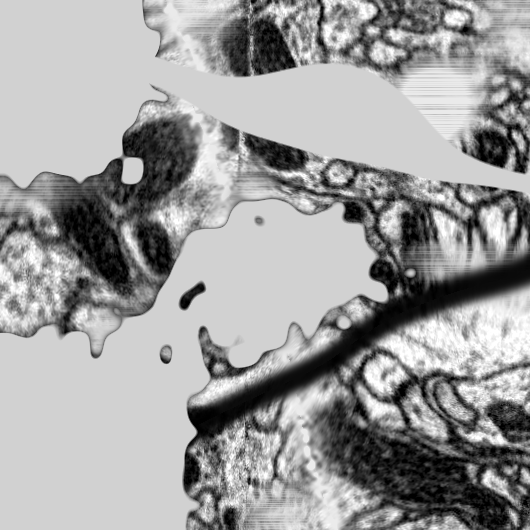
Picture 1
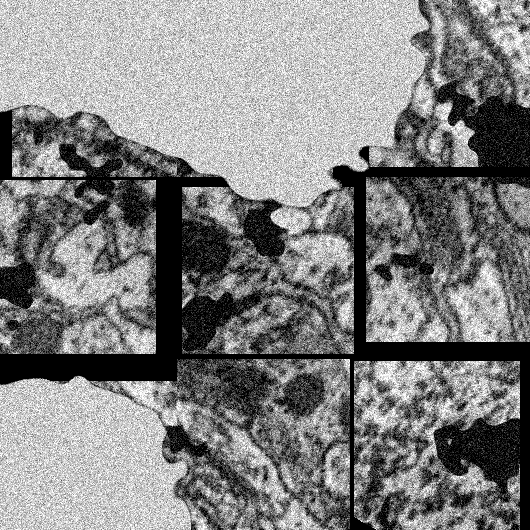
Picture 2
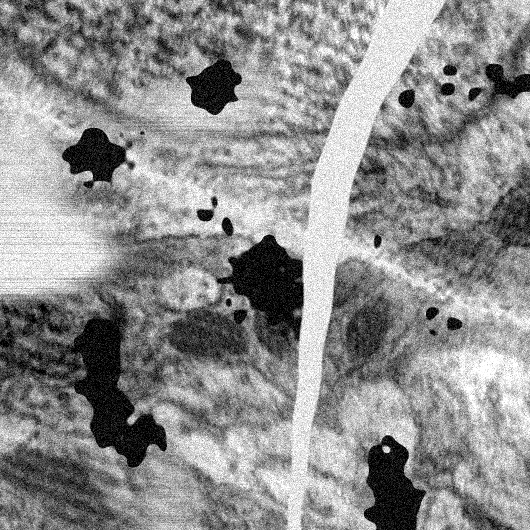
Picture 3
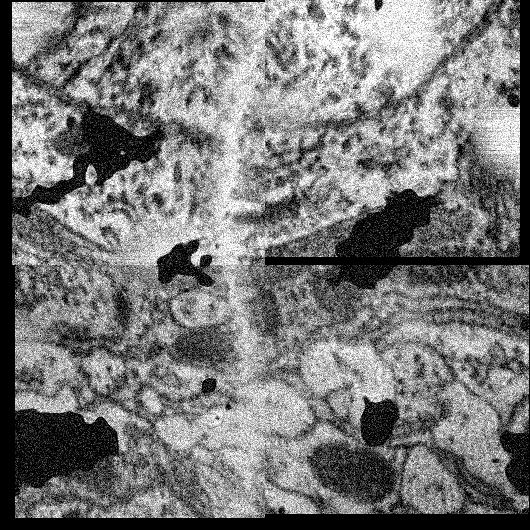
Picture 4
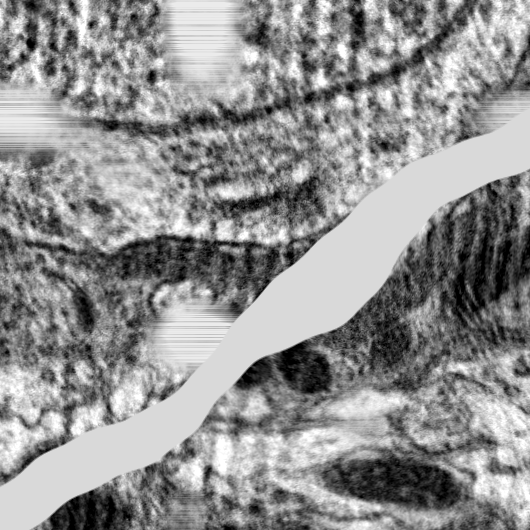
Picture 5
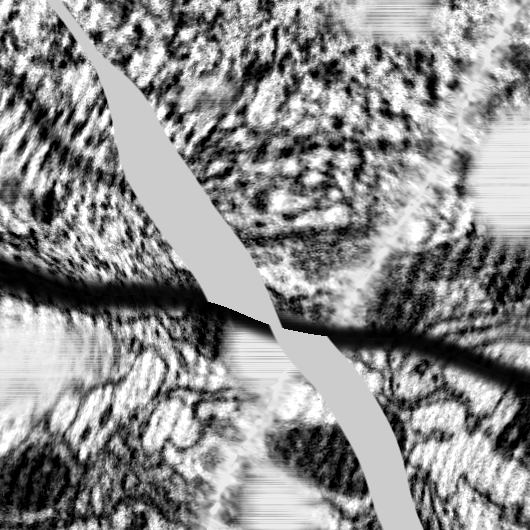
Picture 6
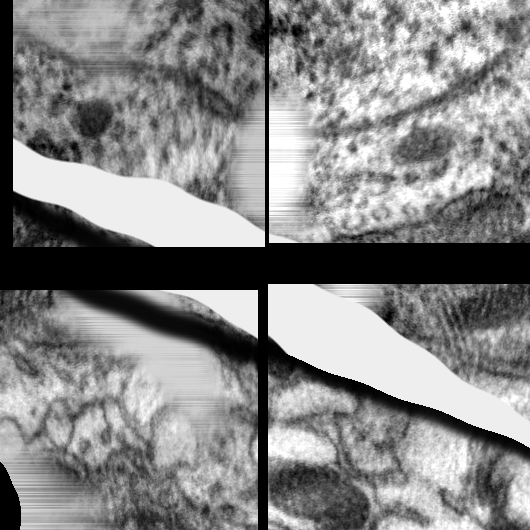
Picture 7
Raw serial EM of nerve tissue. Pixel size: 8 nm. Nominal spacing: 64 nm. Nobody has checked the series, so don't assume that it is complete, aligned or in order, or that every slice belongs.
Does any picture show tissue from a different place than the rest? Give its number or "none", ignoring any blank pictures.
1

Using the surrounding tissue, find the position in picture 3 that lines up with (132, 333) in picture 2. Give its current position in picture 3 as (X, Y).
(284, 404)

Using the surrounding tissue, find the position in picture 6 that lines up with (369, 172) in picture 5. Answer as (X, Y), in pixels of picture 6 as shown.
(436, 212)

